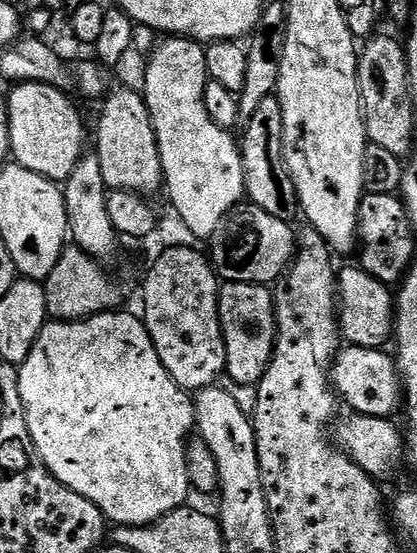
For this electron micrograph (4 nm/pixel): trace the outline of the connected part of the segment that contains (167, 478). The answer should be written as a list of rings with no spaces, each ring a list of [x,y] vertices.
[[[106,311],[97,313],[93,317],[84,317],[81,321],[54,321],[50,320],[39,331],[39,339],[35,339],[35,347],[31,347],[31,355],[19,367],[17,382],[19,383],[19,395],[25,412],[27,431],[33,440],[33,446],[37,448],[37,454],[41,462],[48,467],[49,472],[59,479],[71,491],[83,495],[114,526],[119,525],[150,525],[159,519],[163,519],[171,511],[182,508],[185,501],[191,497],[189,480],[187,479],[187,451],[186,445],[191,440],[191,434],[195,429],[193,419],[193,397],[186,390],[179,388],[171,379],[167,367],[159,359],[159,351],[155,351],[155,343],[147,331],[144,320],[133,313],[121,313],[122,311]]]

